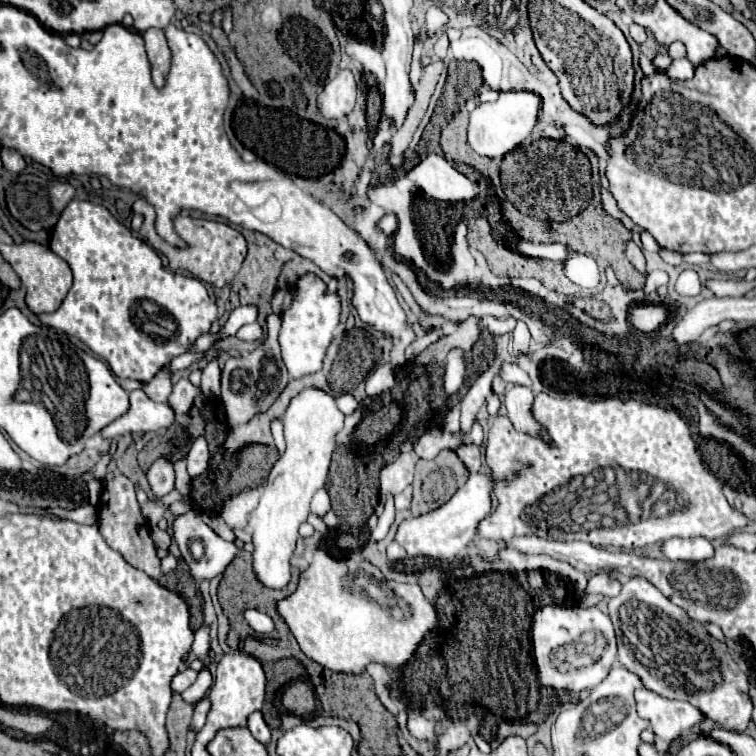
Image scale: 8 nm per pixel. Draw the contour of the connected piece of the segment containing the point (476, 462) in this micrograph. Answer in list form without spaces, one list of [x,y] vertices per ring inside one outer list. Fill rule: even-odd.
[[[462,444],[455,452],[469,470],[469,473],[479,472],[481,468],[481,452],[476,445]]]

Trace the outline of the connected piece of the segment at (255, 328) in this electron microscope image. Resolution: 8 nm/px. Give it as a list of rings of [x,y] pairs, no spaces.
[[[245,324],[245,326],[241,326],[241,328],[239,328],[237,338],[251,342],[251,340],[259,340],[259,338],[261,338],[261,334],[263,334],[263,330],[261,330],[261,326],[259,326],[259,324]]]

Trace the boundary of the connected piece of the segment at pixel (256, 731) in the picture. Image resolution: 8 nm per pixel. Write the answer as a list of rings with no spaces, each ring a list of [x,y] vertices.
[[[255,712],[249,716],[249,732],[261,742],[261,744],[269,744],[271,742],[271,730],[265,724],[261,712]]]

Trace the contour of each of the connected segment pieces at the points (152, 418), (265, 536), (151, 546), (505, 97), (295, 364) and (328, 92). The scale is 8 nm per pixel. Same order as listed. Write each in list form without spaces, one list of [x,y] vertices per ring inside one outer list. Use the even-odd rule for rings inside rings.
[[[141,389],[131,391],[129,398],[129,412],[101,430],[105,438],[117,438],[127,432],[157,432],[175,422],[175,410],[167,402],[154,402]]]
[[[305,388],[291,398],[285,414],[285,440],[287,448],[269,472],[267,484],[261,492],[259,506],[251,512],[249,524],[253,526],[253,570],[257,578],[269,588],[283,588],[289,584],[289,560],[295,550],[297,530],[305,522],[309,502],[315,490],[323,488],[329,474],[329,462],[337,448],[337,434],[343,430],[343,412],[337,408],[335,398],[319,388]]]
[[[115,474],[111,480],[103,482],[103,492],[97,506],[97,526],[103,540],[113,550],[117,550],[131,566],[147,572],[155,580],[161,576],[161,558],[157,556],[155,542],[151,540],[151,534],[149,534],[149,524],[143,518],[141,508],[137,504],[135,484],[129,478]]]
[[[499,92],[499,98],[495,102],[483,102],[479,104],[469,118],[469,144],[471,148],[489,158],[503,158],[507,152],[511,152],[515,146],[519,146],[529,132],[535,126],[537,110],[539,110],[541,98],[533,92]]]
[[[301,274],[293,284],[293,300],[289,308],[281,314],[281,358],[289,370],[291,378],[301,378],[321,370],[327,346],[333,340],[333,334],[339,326],[341,298],[339,294],[329,294],[327,284],[317,274]]]
[[[339,70],[319,94],[319,110],[325,118],[345,118],[355,106],[355,96],[357,84],[351,70]]]

